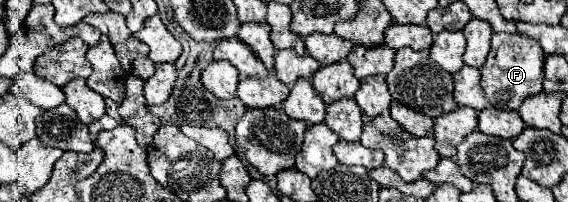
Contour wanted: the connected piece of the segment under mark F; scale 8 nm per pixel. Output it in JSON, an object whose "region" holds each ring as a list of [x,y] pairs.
{"region":[[[521,32],[493,34],[491,50],[481,68],[481,86],[491,106],[499,110],[517,110],[527,96],[539,94],[543,90],[543,64],[545,52],[539,48],[537,42],[533,42],[533,38]]]}

